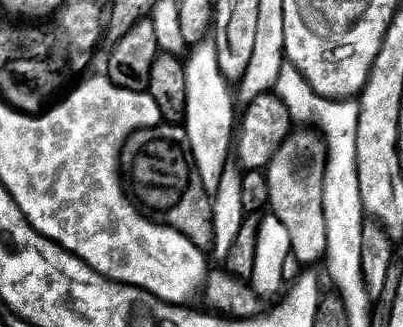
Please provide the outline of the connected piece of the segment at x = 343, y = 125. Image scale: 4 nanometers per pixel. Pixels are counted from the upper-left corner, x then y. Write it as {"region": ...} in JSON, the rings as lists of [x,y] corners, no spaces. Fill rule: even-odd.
{"region":[[[284,62],[281,75],[275,88],[276,96],[280,97],[289,107],[291,118],[301,125],[311,123],[311,119],[326,121],[328,134],[339,133],[341,141],[339,144],[332,142],[328,146],[327,173],[335,173],[335,165],[343,165],[339,173],[343,173],[343,181],[347,185],[355,185],[355,189],[361,189],[360,173],[357,167],[357,123],[360,121],[360,105],[358,100],[350,100],[348,103],[337,102],[334,98],[323,97],[312,87],[300,69],[291,62]]]}

